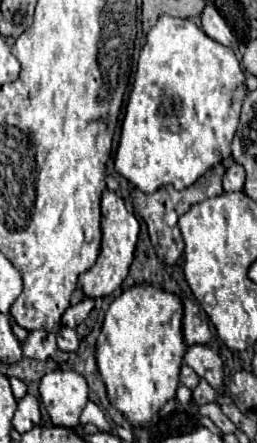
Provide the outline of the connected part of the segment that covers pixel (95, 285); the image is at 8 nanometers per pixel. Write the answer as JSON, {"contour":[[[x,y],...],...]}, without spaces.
{"contour":[[[106,189],[104,195],[101,196],[101,233],[101,249],[98,261],[88,271],[84,271],[78,279],[86,297],[92,297],[92,299],[110,295],[112,291],[116,291],[122,285],[122,281],[126,279],[128,269],[134,261],[134,249],[138,243],[138,233],[140,233],[140,225],[136,221],[136,217],[126,211],[124,199],[118,197],[110,189]]]}

